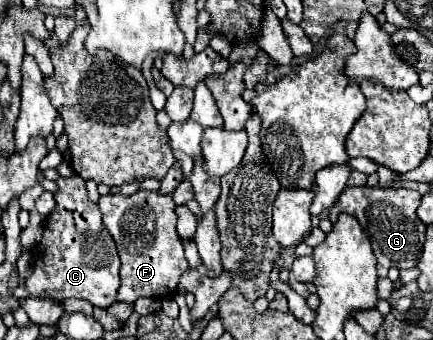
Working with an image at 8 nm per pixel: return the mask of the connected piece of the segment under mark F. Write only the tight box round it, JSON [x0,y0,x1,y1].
[98,190,188,302]

